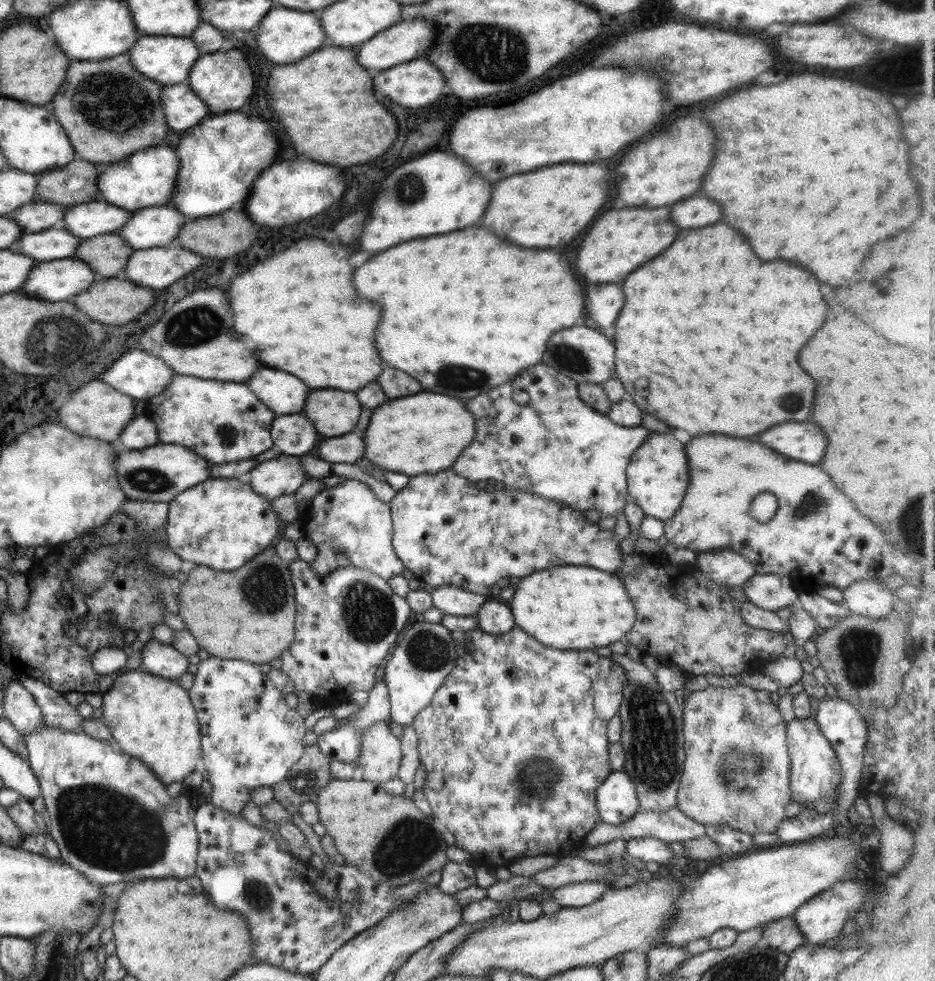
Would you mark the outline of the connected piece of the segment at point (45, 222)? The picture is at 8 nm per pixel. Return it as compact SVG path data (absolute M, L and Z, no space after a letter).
M25 203L9 214L11 221L18 222L23 234L43 232L61 224L65 206L53 203Z

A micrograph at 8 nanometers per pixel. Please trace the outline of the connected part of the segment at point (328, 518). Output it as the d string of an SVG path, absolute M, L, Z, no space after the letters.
M346 479L334 487L324 487L316 491L315 497L299 518L307 538L315 546L315 556L308 567L317 575L325 576L335 570L335 556L343 554L349 565L369 569L383 580L401 575L404 568L395 556L392 547L392 520L388 503L375 498L371 489L360 481Z

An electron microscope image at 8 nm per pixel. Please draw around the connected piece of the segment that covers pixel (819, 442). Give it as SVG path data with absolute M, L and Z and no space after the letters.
M811 420L775 424L769 430L761 432L757 436L757 442L791 460L801 460L807 464L819 462L827 444L823 432Z

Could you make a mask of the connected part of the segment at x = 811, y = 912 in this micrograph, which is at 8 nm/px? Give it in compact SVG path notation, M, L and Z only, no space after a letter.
M846 875L846 878L833 884L831 888L821 891L798 906L791 917L802 934L805 944L821 945L825 940L835 936L841 937L841 930L845 920L849 918L849 912L855 914L863 908L862 903L867 891L865 885L853 881L853 877Z

